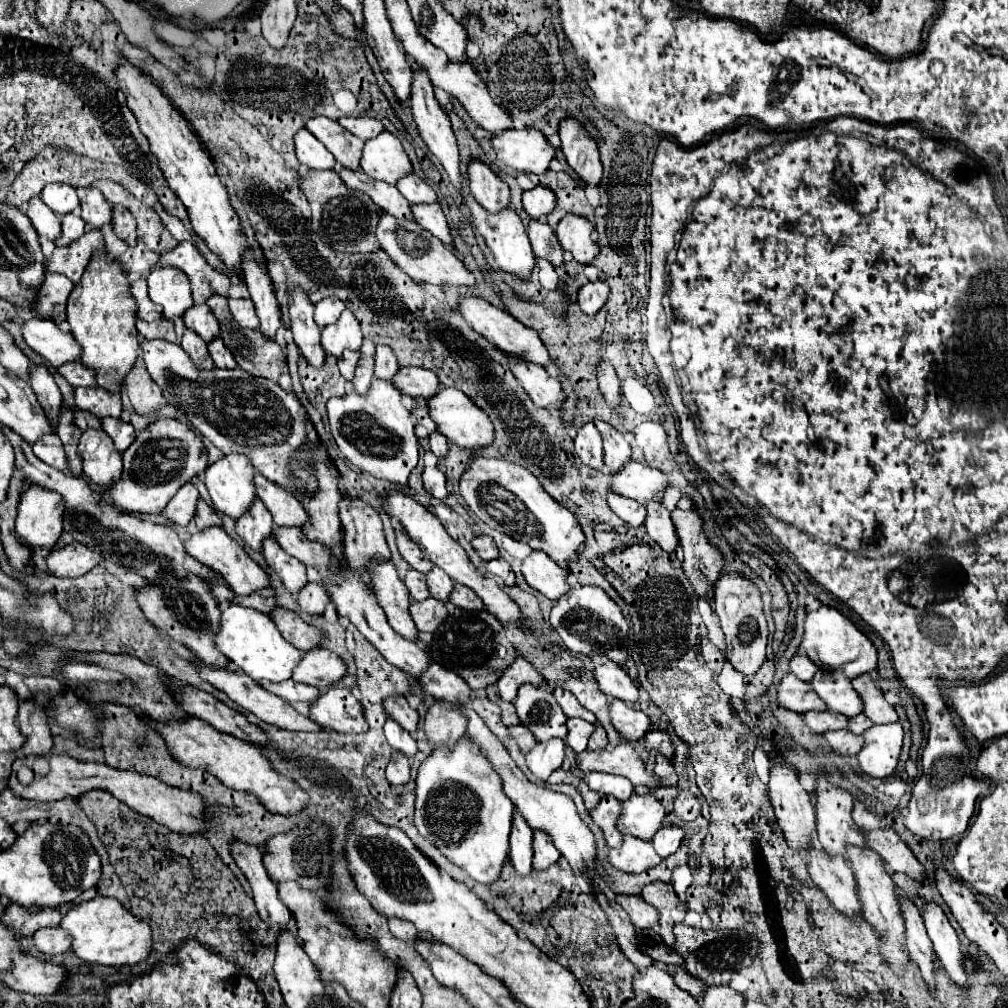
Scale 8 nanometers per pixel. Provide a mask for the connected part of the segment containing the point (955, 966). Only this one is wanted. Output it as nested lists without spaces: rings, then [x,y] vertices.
[[[926,904],[926,910],[922,916],[924,916],[928,936],[934,944],[934,952],[936,952],[944,972],[948,974],[948,978],[954,984],[958,984],[966,992],[968,974],[964,968],[964,954],[960,950],[960,940],[958,940],[956,930],[950,926],[942,908],[936,904]]]

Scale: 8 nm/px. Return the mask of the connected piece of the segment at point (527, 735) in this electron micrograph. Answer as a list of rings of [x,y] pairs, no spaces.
[[[518,724],[518,726],[510,726],[510,736],[518,742],[522,754],[528,754],[530,748],[536,744],[532,732],[530,732],[526,726],[522,726],[522,724]]]

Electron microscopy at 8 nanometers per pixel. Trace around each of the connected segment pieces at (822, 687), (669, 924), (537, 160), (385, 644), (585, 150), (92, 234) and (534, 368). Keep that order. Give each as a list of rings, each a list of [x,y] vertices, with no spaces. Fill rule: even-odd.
[[[816,672],[816,676],[810,680],[812,690],[822,698],[822,702],[828,706],[830,712],[842,714],[842,716],[856,716],[860,714],[860,698],[856,696],[850,680],[844,680],[840,672]]]
[[[650,882],[650,884],[646,884],[644,890],[642,890],[642,898],[658,910],[658,914],[660,914],[658,934],[662,936],[662,940],[668,946],[672,946],[672,940],[674,940],[672,928],[674,928],[674,924],[684,920],[686,906],[678,900],[672,884],[668,884],[668,882]]]
[[[532,128],[504,130],[492,138],[492,148],[502,164],[518,172],[542,174],[548,170],[550,160],[554,158],[554,148],[550,142],[542,132]]]
[[[348,570],[348,580],[344,580],[344,584],[340,584],[340,588],[330,588],[328,594],[332,596],[332,602],[336,604],[338,614],[348,618],[362,632],[362,636],[366,636],[366,640],[370,640],[378,648],[378,652],[390,664],[398,666],[400,670],[408,672],[414,678],[420,678],[428,670],[428,664],[430,664],[428,654],[418,644],[402,640],[400,636],[396,636],[396,632],[392,632],[392,628],[386,622],[384,610],[380,608],[380,604],[376,602],[374,596],[368,596],[368,592],[364,592],[364,588],[360,588],[360,582],[356,580],[356,576],[352,576],[352,570]]]
[[[564,120],[560,124],[560,140],[562,152],[570,168],[590,186],[598,186],[602,178],[602,164],[598,156],[596,142],[576,124],[576,120]]]
[[[88,230],[70,246],[56,248],[48,258],[48,270],[56,274],[64,274],[74,284],[78,284],[94,256],[94,250],[106,250],[106,242],[100,230]]]
[[[510,358],[510,370],[536,406],[540,408],[548,408],[548,406],[560,408],[562,406],[562,400],[564,400],[562,386],[558,378],[550,376],[544,370],[544,366],[526,362],[522,358]]]

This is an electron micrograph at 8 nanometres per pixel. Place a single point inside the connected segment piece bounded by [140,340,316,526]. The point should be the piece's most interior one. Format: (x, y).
(237, 412)

